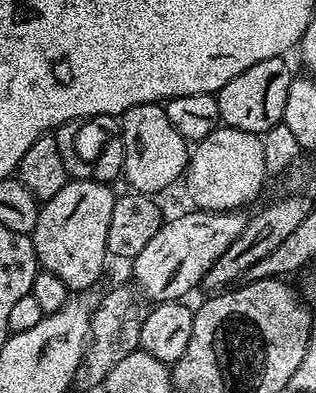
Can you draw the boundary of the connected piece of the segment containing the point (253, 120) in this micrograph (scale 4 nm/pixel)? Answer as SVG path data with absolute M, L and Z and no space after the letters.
M271 57L267 61L259 61L259 65L243 69L239 77L231 77L223 89L215 92L219 101L219 117L224 126L262 136L267 129L281 122L283 105L287 105L287 89L291 89L291 81L295 77L295 71L289 68L287 60L285 57Z

